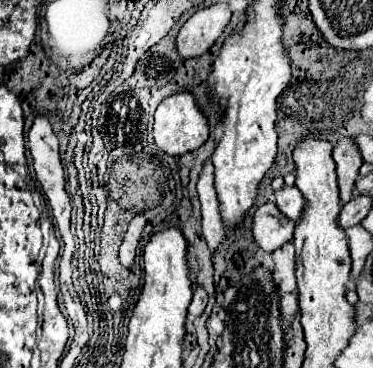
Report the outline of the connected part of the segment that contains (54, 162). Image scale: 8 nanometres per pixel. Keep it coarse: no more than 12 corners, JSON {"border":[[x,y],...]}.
{"border":[[47,117],[27,133],[33,169],[57,221],[59,281],[71,281],[76,208],[65,161]]}

